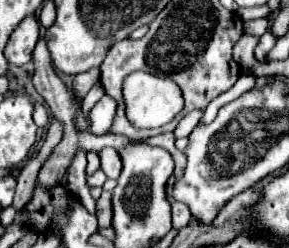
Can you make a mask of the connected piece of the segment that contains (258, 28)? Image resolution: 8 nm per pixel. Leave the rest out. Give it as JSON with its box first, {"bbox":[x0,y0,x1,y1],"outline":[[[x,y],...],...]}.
{"bbox":[244,18,268,36],"outline":[[[260,18],[260,20],[248,20],[244,22],[244,34],[254,34],[254,36],[262,36],[268,28],[268,20]]]}

